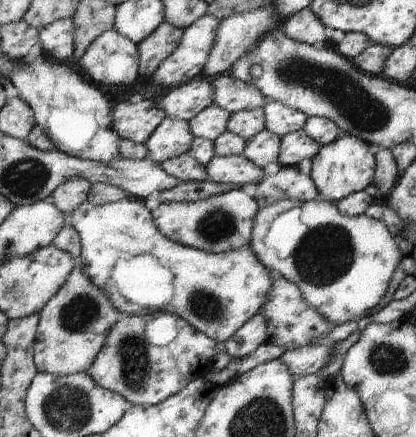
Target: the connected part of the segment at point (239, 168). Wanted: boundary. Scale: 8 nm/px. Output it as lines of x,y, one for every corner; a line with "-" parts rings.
214,156
205,173
210,182
237,186
257,185
266,177
265,170
245,156

